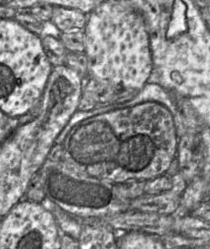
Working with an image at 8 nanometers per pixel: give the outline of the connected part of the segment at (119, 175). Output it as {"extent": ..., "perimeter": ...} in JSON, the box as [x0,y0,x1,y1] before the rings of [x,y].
{"extent":[62,102,176,184],"perimeter":[[[145,102],[93,116],[74,126],[63,142],[62,159],[92,177],[118,184],[127,180],[149,181],[164,175],[176,149],[170,112],[159,103]]]}

